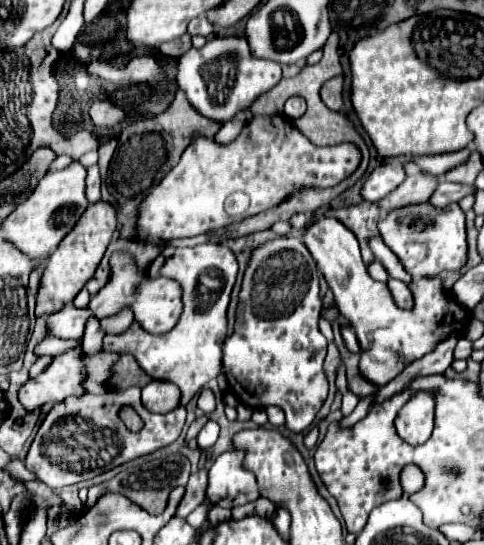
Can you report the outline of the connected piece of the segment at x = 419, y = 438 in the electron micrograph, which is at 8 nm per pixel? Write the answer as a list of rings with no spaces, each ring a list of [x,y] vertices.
[[[417,391],[401,407],[401,413],[395,417],[397,435],[409,445],[423,445],[433,433],[435,417],[435,393]]]

